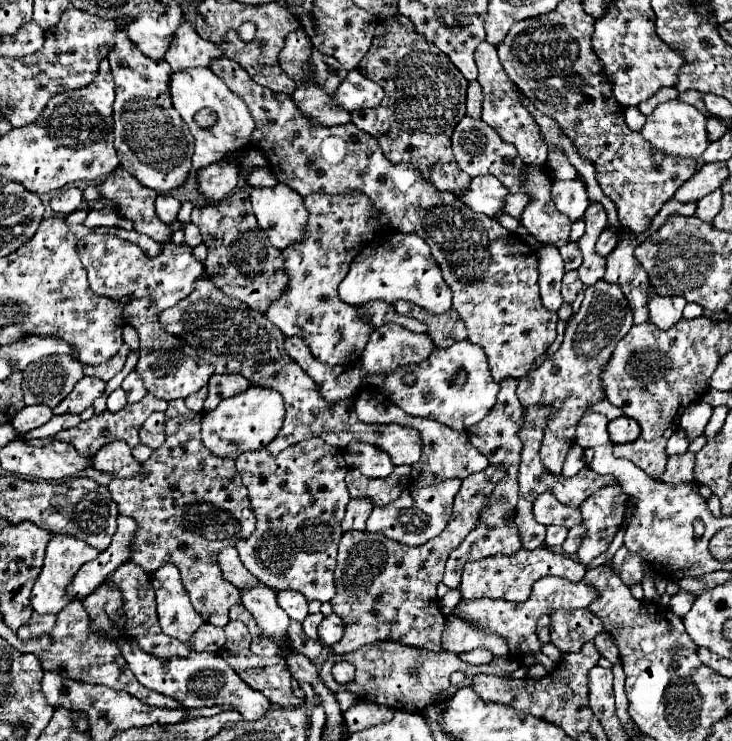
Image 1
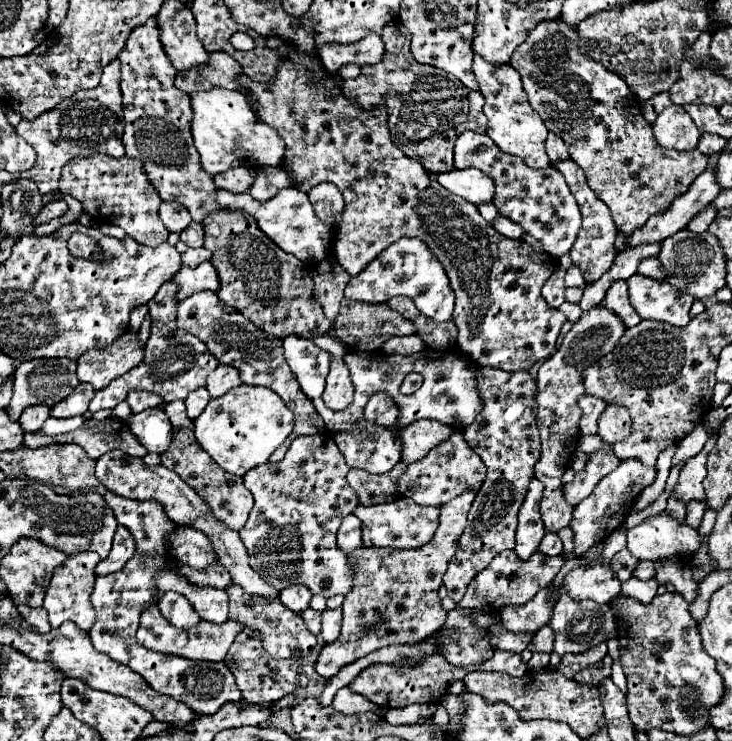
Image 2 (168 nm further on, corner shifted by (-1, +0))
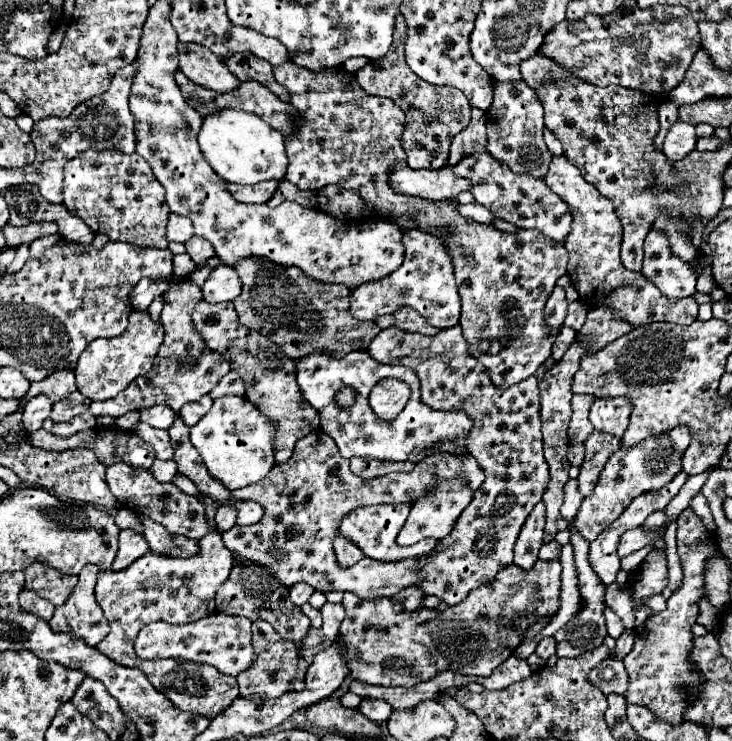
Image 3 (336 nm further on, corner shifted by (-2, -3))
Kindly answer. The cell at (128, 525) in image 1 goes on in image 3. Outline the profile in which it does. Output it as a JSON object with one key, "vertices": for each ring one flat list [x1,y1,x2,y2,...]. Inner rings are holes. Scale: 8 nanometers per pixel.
{"vertices":[[120,530,120,536,118,536,118,554,116,554,116,560,112,564,112,570,120,572,120,570,128,568,134,560,144,556,148,550,150,548,148,548,144,536,136,534,134,530]]}

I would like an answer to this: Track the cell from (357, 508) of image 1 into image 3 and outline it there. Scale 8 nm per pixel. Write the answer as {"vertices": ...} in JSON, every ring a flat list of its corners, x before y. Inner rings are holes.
{"vertices":[[338,536,338,538,334,540,334,552,336,552,338,564,342,564,342,566,352,566,352,564,356,564,360,558,364,558,362,550,360,550,352,540,348,540,346,536]]}

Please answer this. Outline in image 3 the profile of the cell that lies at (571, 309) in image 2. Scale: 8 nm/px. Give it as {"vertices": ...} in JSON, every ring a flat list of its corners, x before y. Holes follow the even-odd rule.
{"vertices":[[580,300,570,302,570,306,568,306,568,316,566,316,566,320,564,320,564,326,570,326,570,328,574,328,574,330,578,332,578,330,582,328,584,320,586,320,586,314,588,314,586,304,582,304]]}

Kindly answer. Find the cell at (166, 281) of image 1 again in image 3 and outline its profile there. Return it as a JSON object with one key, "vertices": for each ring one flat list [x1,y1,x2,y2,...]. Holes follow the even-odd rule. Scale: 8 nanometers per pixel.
{"vertices":[[220,264,206,278,206,282,202,286,202,300,208,304,228,302,240,294,240,288,242,288,242,284,240,284,234,268]]}

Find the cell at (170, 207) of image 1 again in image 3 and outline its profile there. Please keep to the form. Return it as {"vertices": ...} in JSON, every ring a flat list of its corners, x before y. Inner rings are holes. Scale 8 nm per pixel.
{"vertices":[[178,214,168,216,168,226,166,226,166,238,168,240,186,242,192,236,194,236,192,224,190,224,190,220,186,220,186,216,178,216]]}

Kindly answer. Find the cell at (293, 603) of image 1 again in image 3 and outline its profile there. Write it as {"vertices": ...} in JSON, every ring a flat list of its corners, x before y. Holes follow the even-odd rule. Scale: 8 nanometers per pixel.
{"vertices":[[294,584,294,586,290,588,290,600,292,600,296,606,302,606,302,604,306,604,306,602,310,600,312,592,314,592,314,588,310,588,308,584]]}

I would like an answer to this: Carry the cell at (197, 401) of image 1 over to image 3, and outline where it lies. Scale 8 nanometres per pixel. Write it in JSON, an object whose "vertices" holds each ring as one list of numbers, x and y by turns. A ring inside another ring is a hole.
{"vertices":[[202,396,198,402,188,402,178,414,184,418,186,426,194,426,212,406,212,398,210,396]]}

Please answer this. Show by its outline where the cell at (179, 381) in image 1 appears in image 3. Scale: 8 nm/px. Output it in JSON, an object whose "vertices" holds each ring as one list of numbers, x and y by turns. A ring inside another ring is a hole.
{"vertices":[[174,278,168,284,168,290,162,294,164,308,160,314,160,322,164,328,164,342,154,358,154,366,138,376,128,388,124,388,114,400,104,402,92,402,92,414,98,416,122,416,130,410,142,410,154,404,166,404,174,412,180,412,180,408,186,402,200,400,200,396,208,394,218,380,230,372,228,360,224,360,218,352,212,352,206,348,204,340,194,332,190,312,194,310,194,304,202,300,200,288,190,278]]}

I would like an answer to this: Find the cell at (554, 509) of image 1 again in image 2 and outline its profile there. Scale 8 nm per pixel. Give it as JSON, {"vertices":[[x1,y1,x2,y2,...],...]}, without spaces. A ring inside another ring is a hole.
{"vertices":[[595,307,585,311,581,319,571,327,571,331,563,339,563,347,557,349,539,369,537,375,537,427,541,433,541,461,535,465,535,477,543,483,543,499,541,499,541,517,545,525,545,533,555,533,569,525,573,505,569,505,561,493,561,477,565,469,571,465,571,459,579,441,579,417,581,409,577,399,585,393,583,389,583,367,593,365,599,357,613,351,619,337,625,333,623,323,615,313,603,307]]}

